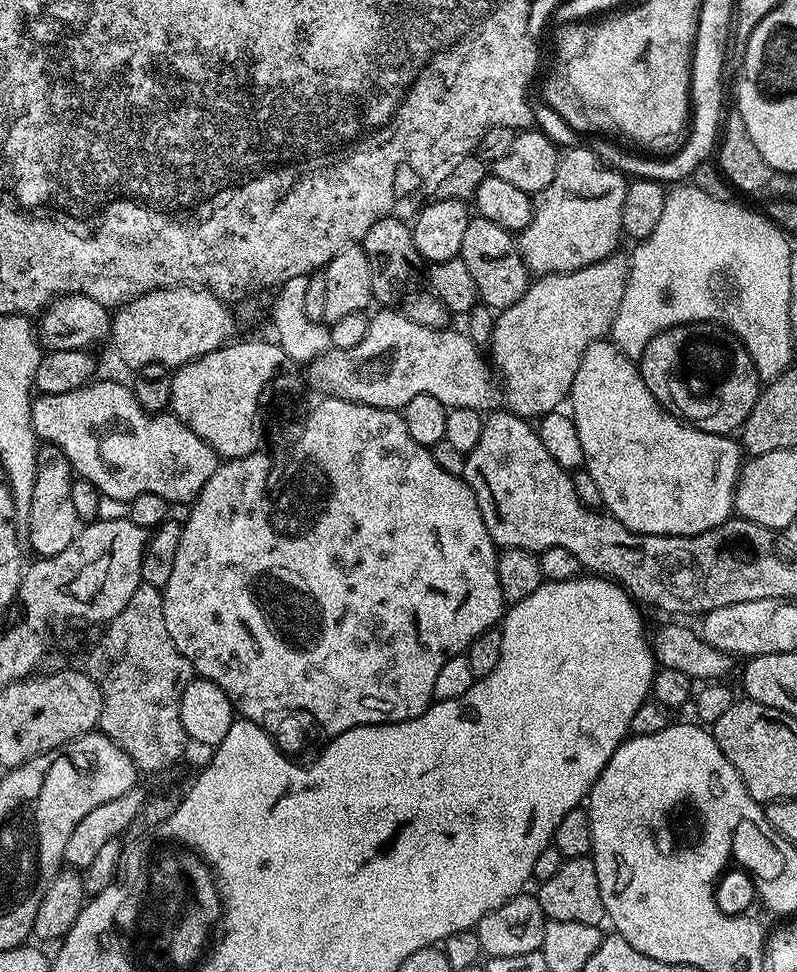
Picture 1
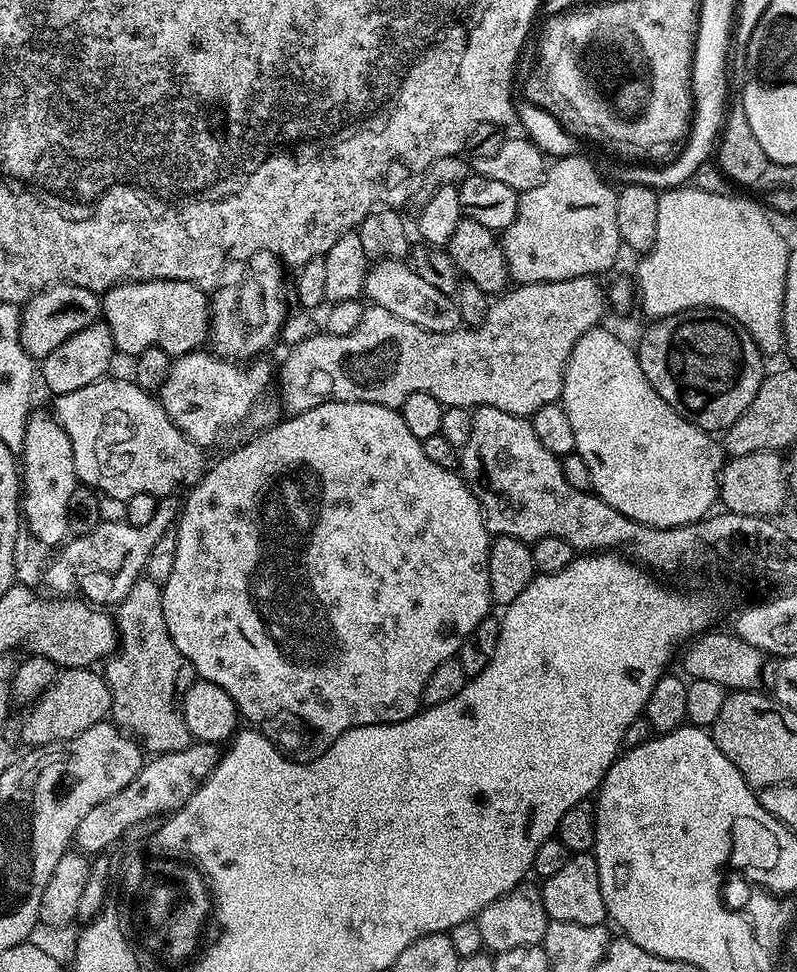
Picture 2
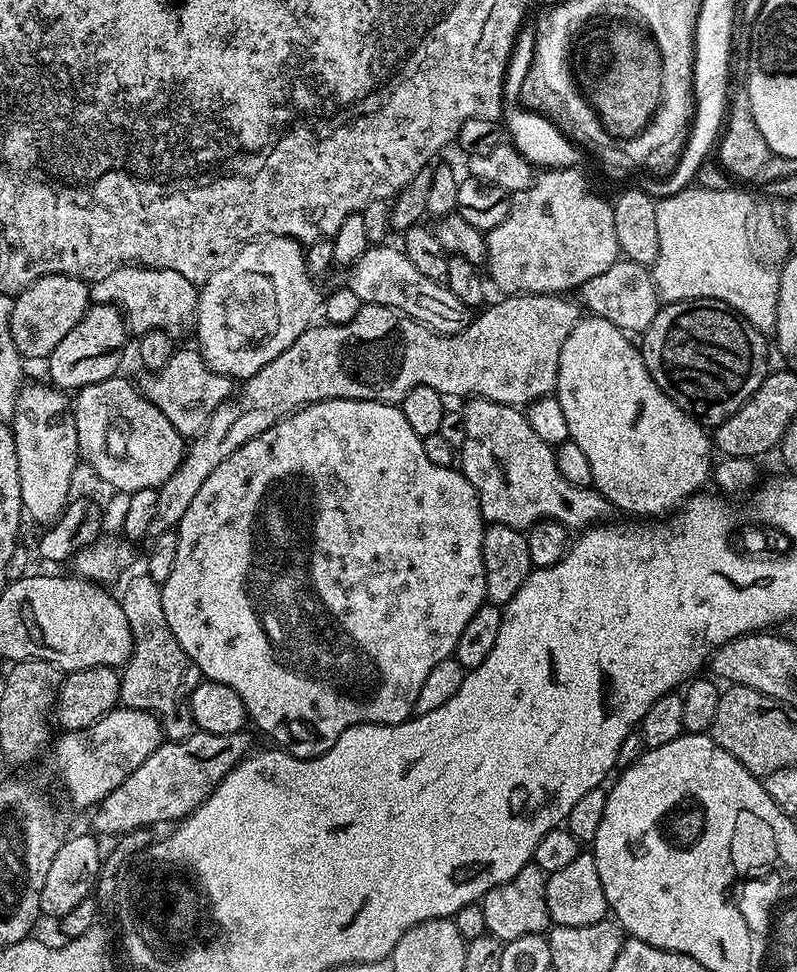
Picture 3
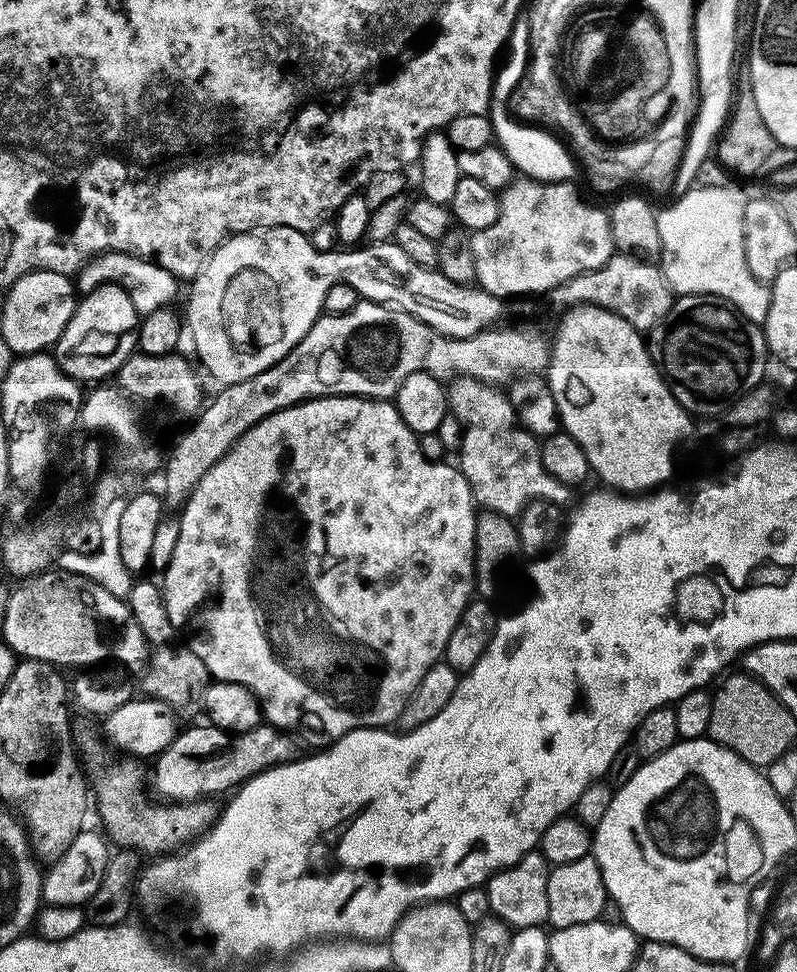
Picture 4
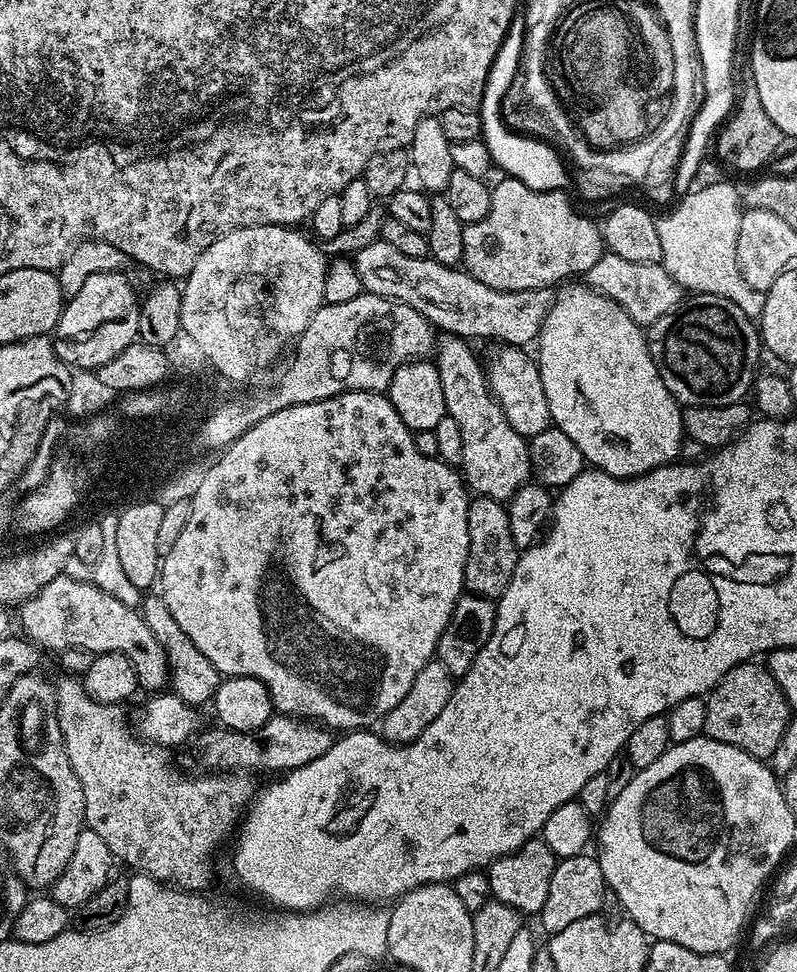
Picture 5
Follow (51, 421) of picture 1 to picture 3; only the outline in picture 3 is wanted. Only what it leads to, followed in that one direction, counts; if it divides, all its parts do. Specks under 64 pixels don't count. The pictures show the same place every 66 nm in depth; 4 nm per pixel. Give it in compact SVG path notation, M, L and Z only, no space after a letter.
M117 374L102 382L94 382L90 386L79 389L75 393L74 403L70 411L74 414L74 426L78 430L78 446L83 463L92 467L92 472L100 480L105 480L117 493L131 494L138 490L159 490L178 470L184 460L186 440L170 426L170 418L158 410L143 394L135 383L123 380L123 375Z

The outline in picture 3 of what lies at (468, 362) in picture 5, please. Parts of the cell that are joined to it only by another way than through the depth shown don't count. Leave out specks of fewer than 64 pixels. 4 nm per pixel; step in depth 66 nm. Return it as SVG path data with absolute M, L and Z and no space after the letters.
M479 398L465 404L466 442L458 449L458 468L474 486L488 524L527 530L540 520L553 520L569 530L587 530L613 515L612 504L595 487L574 486L558 474L553 445L534 434L519 407Z

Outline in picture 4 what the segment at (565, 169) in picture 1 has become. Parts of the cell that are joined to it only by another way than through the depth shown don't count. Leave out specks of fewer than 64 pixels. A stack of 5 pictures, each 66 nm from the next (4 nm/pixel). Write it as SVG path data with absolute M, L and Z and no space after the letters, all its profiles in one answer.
M516 178L499 193L497 218L490 226L473 231L470 236L475 283L479 287L501 298L532 296L535 292L547 294L554 286L586 270L598 270L598 266L614 255L608 212L587 204L574 185L572 182L545 184L542 181Z

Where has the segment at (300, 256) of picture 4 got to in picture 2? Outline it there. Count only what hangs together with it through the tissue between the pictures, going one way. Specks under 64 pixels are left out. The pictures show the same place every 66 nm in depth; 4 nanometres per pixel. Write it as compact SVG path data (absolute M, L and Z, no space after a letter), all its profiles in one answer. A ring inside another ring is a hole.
M260 254L251 261L251 264L252 273L250 273L249 276L245 278L245 280L240 280L237 282L237 284L228 284L225 286L225 288L217 287L215 289L215 291L217 290L216 296L214 292L214 295L211 297L210 300L210 344L213 344L213 346L211 345L211 347L214 349L215 355L222 356L237 362L248 362L251 361L253 358L259 357L261 354L267 353L264 351L266 351L267 348L275 342L276 336L278 340L278 337L281 335L282 329L285 327L286 321L289 319L290 316L290 311L288 312L288 300L290 304L290 296L289 293L288 296L286 293L284 293L283 270L285 271L285 269L282 267L281 261L271 254ZM400 258L375 261L369 267L363 295L369 296L373 305L390 310L390 314L398 314L398 318L406 318L406 322L414 322L431 332L454 332L462 324L457 301L430 286L430 282L418 275L411 263Z

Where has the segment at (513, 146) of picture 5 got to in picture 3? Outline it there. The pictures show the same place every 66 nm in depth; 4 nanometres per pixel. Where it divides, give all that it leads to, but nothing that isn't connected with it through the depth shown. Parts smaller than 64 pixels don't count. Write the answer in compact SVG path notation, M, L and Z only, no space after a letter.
M524 25L519 34L516 36L516 42L512 48L512 56L508 60L507 74L504 76L503 82L503 106L502 120L505 129L510 130L512 143L516 149L523 154L524 157L533 167L536 168L570 168L577 167L581 162L581 149L570 141L567 136L563 135L554 123L549 121L541 114L537 114L532 109L525 108L520 104L520 96L522 83L528 75L530 66L533 62L535 53L535 32L531 25Z

